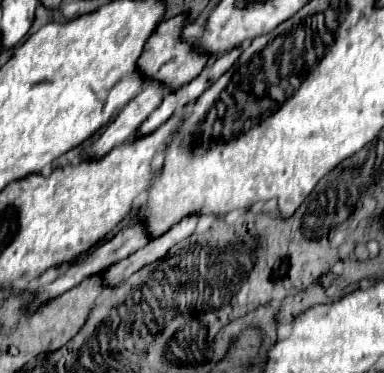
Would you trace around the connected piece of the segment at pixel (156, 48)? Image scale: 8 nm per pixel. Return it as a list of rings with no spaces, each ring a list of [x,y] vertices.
[[[173,17],[169,21],[163,21],[155,29],[155,33],[147,39],[143,57],[139,57],[139,73],[143,73],[143,77],[147,77],[147,81],[159,81],[161,85],[165,85],[171,91],[193,81],[209,61],[205,53],[197,53],[195,47],[189,47],[189,43],[185,43],[181,39],[183,25],[185,25],[185,17]]]

